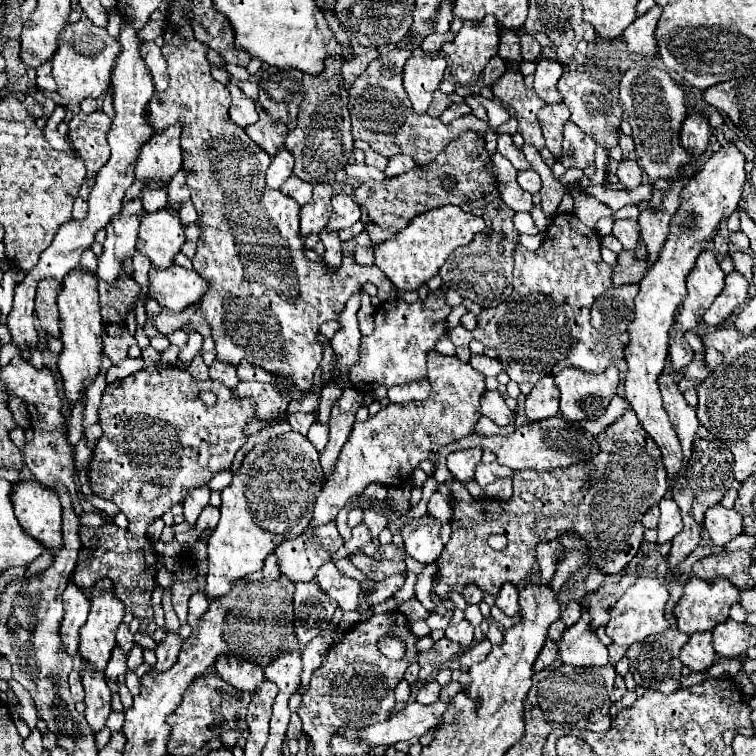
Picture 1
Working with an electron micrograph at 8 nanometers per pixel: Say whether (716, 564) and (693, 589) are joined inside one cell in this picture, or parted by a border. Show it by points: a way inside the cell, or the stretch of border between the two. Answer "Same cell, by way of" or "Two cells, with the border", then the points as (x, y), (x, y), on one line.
Two cells, with the border (693, 575), (707, 581), (714, 581), (716, 578), (721, 577), (727, 578), (740, 592)

